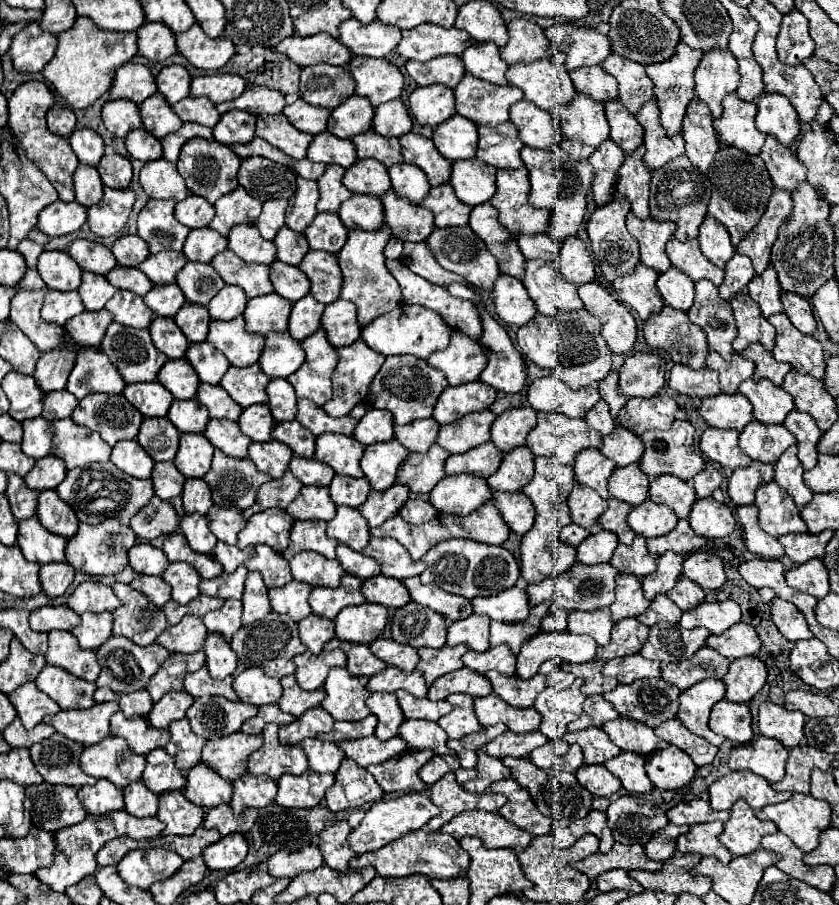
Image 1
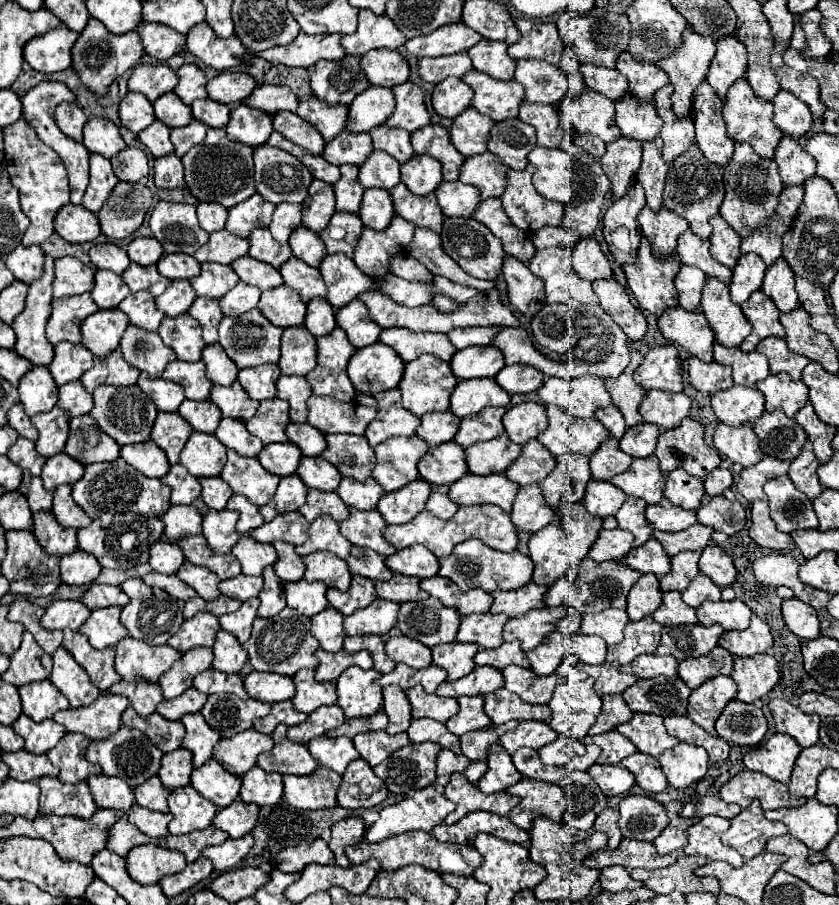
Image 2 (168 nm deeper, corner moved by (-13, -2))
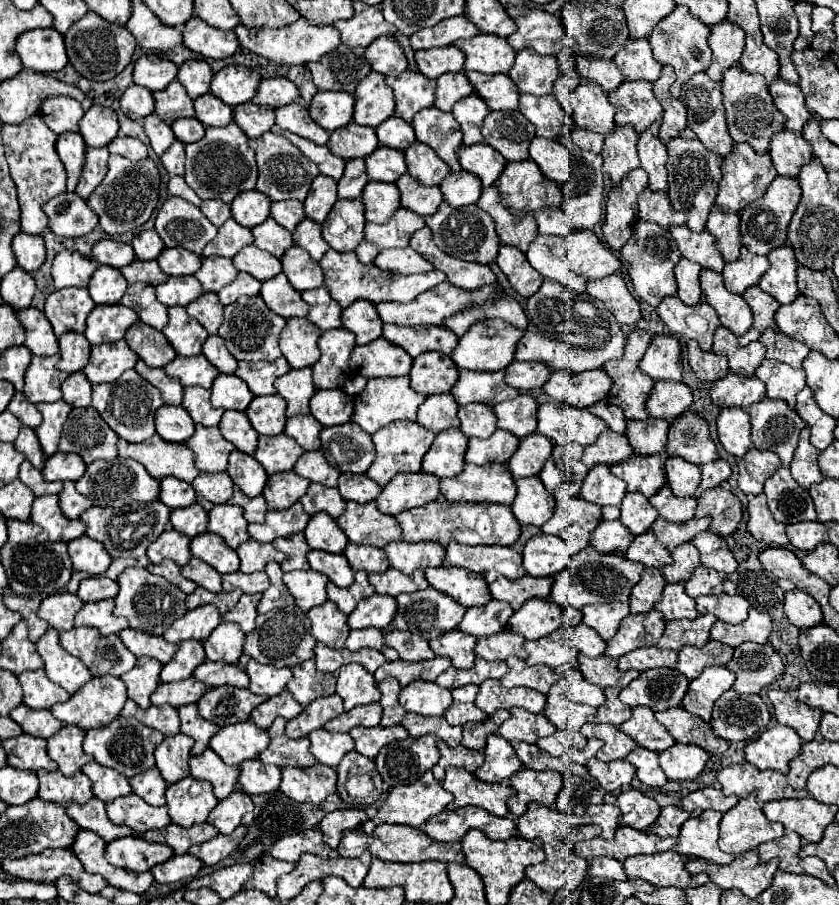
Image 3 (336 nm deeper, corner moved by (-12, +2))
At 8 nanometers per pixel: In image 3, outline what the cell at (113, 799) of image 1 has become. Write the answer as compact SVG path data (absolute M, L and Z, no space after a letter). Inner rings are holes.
M89 761L87 765L83 765L81 771L91 779L95 797L99 797L105 803L131 793L131 785L129 785L127 777L123 777L115 769L99 765L97 761Z

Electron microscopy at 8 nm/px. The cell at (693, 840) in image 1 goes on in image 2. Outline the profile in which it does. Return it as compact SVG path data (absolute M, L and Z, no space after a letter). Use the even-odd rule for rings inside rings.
M708 815L688 827L688 843L684 847L686 855L704 855L708 861L728 861L732 867L740 867L744 861L740 853L732 847L722 845L720 837L730 827L730 821L724 817Z

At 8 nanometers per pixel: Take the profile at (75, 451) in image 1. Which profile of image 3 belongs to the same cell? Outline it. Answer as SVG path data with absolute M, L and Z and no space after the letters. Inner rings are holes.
M93 407L71 409L63 427L59 451L77 453L85 463L93 463L97 459L111 461L117 457L119 437L111 433L111 427L99 417L99 413L95 413Z

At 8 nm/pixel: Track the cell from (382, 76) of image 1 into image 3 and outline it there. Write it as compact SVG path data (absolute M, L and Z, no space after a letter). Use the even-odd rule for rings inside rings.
M379 37L365 49L365 57L373 71L381 75L399 75L407 69L407 59L395 37Z

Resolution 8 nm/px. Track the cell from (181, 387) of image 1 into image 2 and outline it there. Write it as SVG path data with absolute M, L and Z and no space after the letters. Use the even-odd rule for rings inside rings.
M172 361L164 373L164 379L168 381L176 381L178 385L182 385L186 399L194 399L194 401L206 401L210 397L210 389L212 389L212 381L206 377L206 369L202 361L196 363L186 363L186 361Z

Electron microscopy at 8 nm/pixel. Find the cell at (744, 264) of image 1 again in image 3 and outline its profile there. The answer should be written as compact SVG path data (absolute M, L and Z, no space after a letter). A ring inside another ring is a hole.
M741 247L741 255L737 261L725 263L723 279L725 287L731 293L745 293L751 285L759 283L759 277L769 269L769 259L751 253L747 247Z

